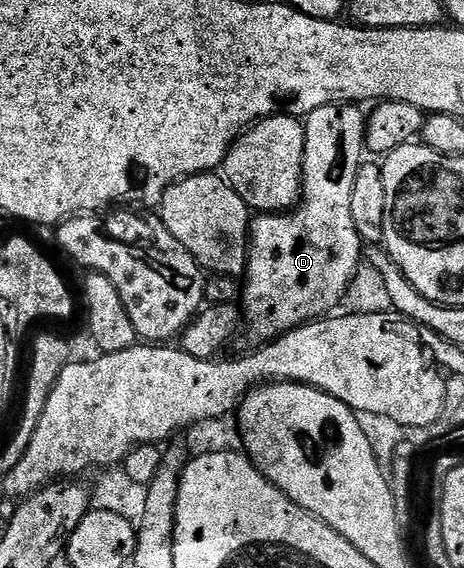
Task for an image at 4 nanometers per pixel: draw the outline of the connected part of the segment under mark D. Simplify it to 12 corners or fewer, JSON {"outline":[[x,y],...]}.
{"outline":[[366,112],[303,121],[299,203],[251,221],[260,342],[331,313],[361,266]]}

